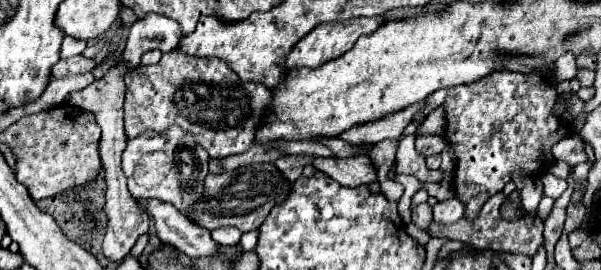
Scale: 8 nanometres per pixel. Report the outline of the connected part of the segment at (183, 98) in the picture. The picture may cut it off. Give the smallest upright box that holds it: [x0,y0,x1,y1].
[124,49,272,157]

